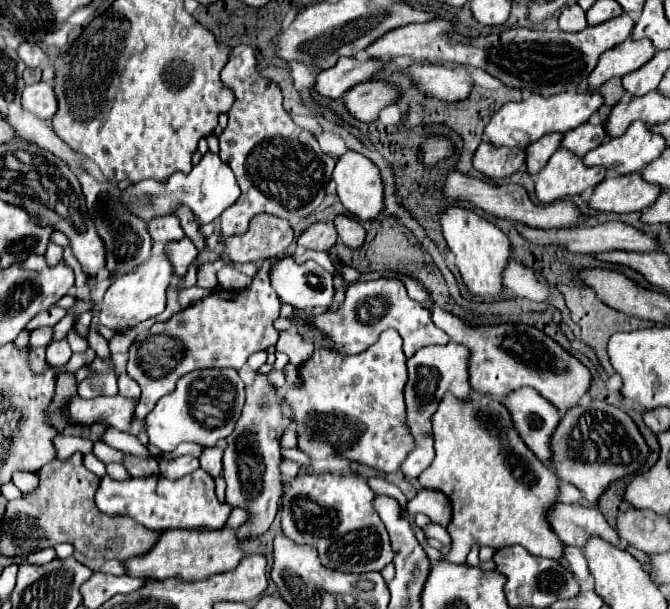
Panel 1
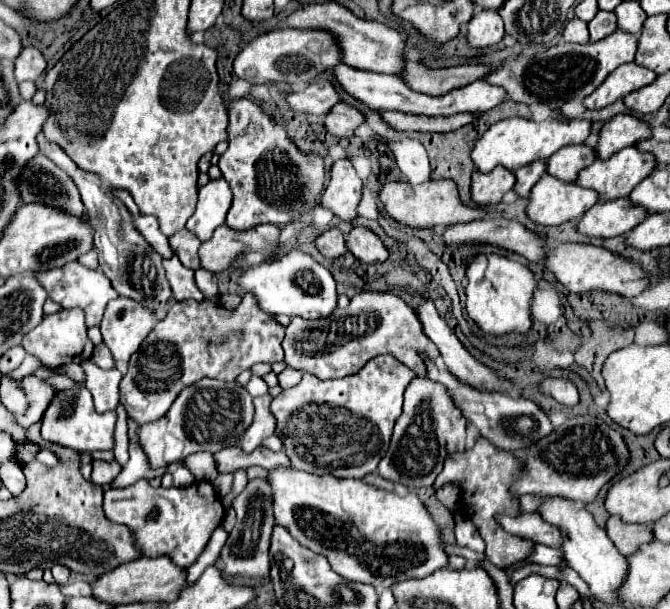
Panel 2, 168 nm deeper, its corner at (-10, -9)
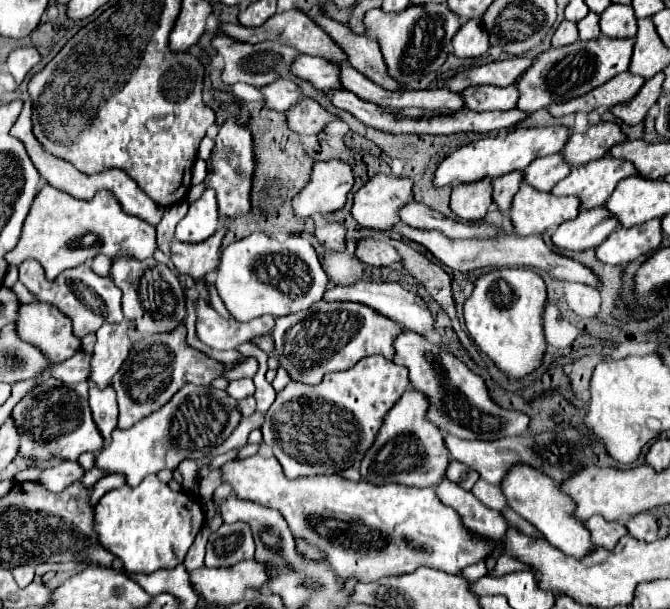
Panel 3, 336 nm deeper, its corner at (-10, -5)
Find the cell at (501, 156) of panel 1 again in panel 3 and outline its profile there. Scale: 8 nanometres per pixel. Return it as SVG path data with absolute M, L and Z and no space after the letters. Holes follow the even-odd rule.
M491 178L483 182L471 182L471 186L453 186L451 210L463 220L483 220L493 204Z

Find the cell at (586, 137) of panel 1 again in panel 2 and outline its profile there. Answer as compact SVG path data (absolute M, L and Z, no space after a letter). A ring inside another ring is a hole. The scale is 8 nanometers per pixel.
M587 144L579 146L567 146L559 152L555 152L547 160L547 174L563 180L563 182L573 182L579 174L579 170L587 168L595 160L595 152Z

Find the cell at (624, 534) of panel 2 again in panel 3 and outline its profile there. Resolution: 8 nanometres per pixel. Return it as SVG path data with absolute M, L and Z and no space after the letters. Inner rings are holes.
M591 516L585 526L591 530L593 544L609 550L615 546L615 542L619 542L619 538L627 534L627 528L621 522L609 522L603 516Z

